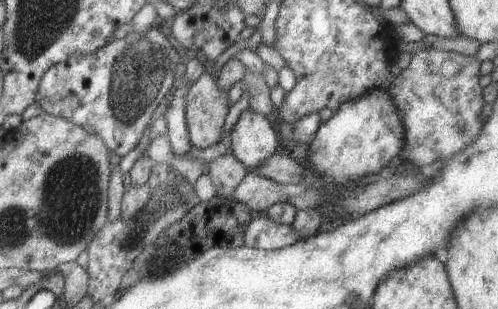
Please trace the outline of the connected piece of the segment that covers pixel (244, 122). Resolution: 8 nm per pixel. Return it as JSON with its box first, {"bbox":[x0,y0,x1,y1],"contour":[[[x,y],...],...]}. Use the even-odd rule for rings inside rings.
{"bbox":[229,108,277,171],"contour":[[[250,108],[239,114],[236,124],[230,132],[229,151],[237,162],[243,164],[246,171],[252,171],[275,154],[277,144],[275,132],[261,114]]]}

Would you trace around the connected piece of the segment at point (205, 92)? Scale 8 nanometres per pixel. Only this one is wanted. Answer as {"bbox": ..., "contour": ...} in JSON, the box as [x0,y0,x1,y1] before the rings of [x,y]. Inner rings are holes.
{"bbox":[183,74,228,149],"contour":[[[201,74],[191,84],[183,108],[191,147],[204,149],[219,142],[228,103],[227,91],[219,90],[209,74]]]}

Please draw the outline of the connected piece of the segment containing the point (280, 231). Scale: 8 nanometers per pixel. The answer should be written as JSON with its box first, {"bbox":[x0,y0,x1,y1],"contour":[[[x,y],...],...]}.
{"bbox":[244,217,303,251],"contour":[[[268,217],[252,219],[244,233],[244,246],[263,251],[281,249],[303,240],[295,228],[276,224]]]}

